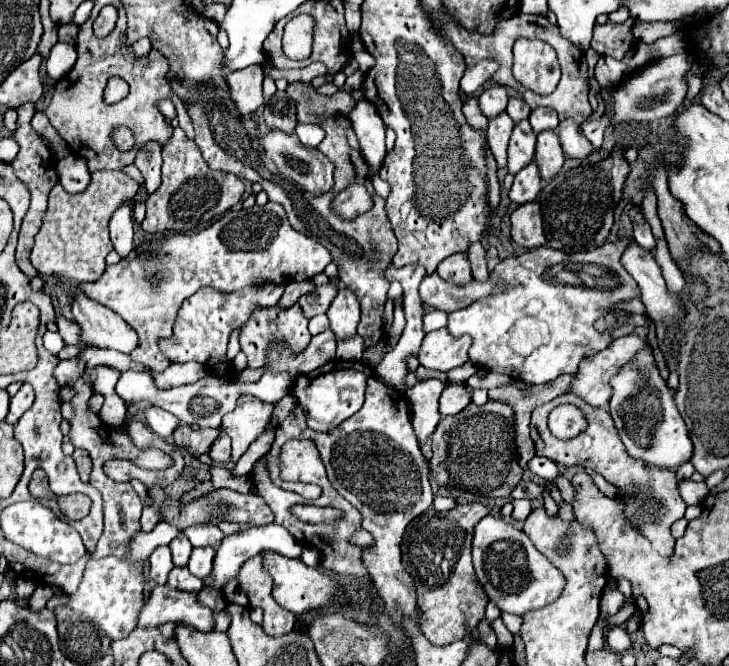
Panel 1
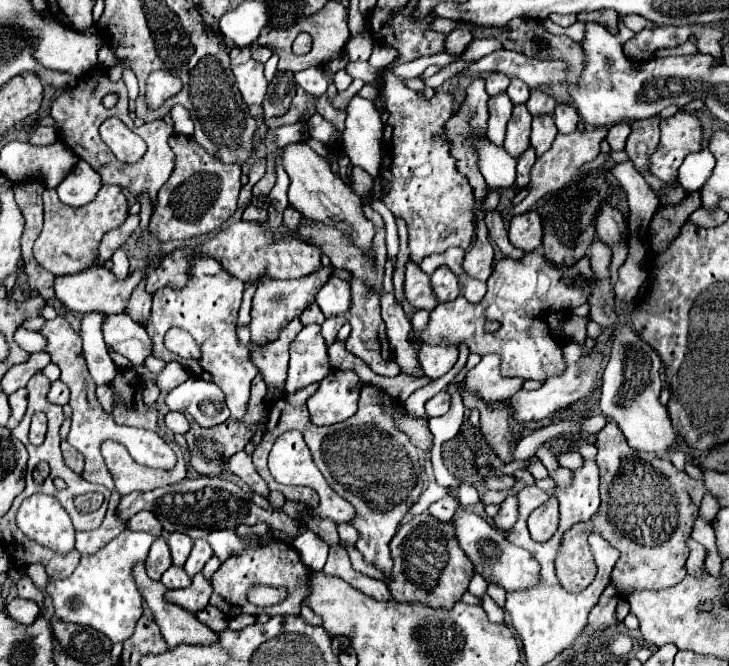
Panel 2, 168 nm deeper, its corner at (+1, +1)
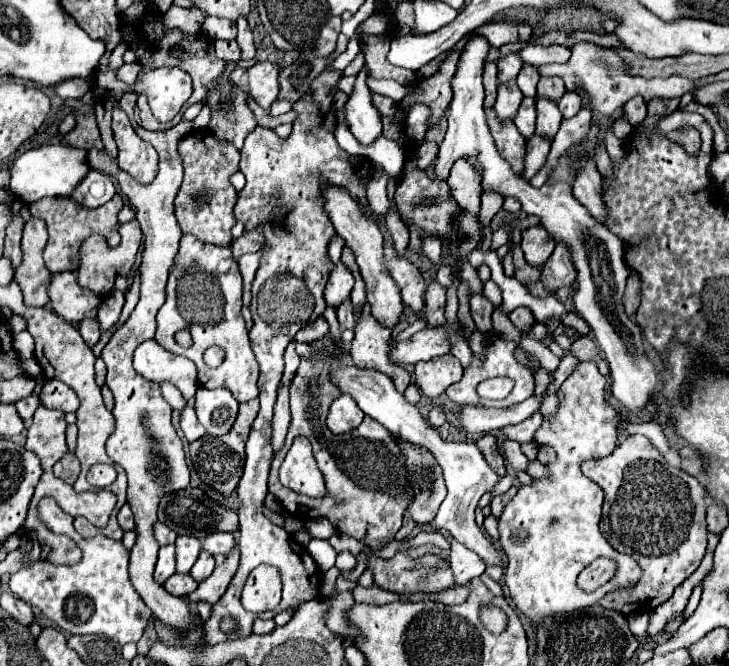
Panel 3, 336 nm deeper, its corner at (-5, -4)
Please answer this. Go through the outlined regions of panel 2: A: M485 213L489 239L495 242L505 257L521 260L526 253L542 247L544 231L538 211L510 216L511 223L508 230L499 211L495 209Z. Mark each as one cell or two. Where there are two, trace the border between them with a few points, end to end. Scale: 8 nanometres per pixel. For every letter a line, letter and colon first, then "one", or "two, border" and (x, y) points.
A: two, border (508, 230), (508, 239), (525, 253)

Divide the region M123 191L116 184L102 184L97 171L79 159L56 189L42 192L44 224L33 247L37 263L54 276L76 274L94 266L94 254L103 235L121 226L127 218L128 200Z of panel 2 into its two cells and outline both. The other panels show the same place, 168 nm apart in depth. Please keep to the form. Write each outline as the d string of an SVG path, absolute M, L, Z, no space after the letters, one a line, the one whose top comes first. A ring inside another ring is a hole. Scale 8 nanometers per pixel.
M79 159L71 172L57 186L58 198L63 204L72 207L86 206L97 198L102 186L101 176L87 162Z
M102 184L99 193L97 193L97 198L93 202L89 202L86 206L72 207L61 202L56 189L44 189L44 192L42 192L44 224L41 235L37 237L33 247L33 254L37 263L51 274L54 274L54 276L76 274L90 266L94 266L96 263L94 254L101 243L101 239L103 239L103 235L121 226L127 218L128 200L126 200L123 191L124 189L121 186L116 186L116 184Z

